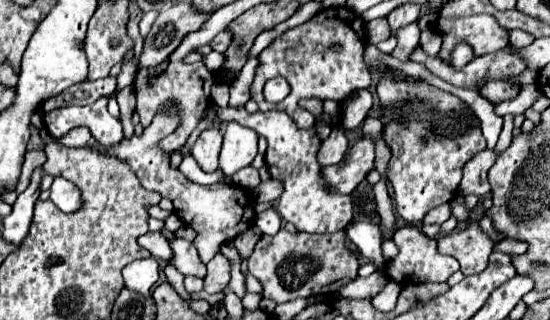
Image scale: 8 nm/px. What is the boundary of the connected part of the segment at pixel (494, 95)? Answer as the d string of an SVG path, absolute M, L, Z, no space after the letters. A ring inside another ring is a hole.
M489 81L483 89L481 95L493 103L497 101L505 101L505 99L515 99L517 93L521 91L519 85L511 85L511 83L501 83L501 81Z

